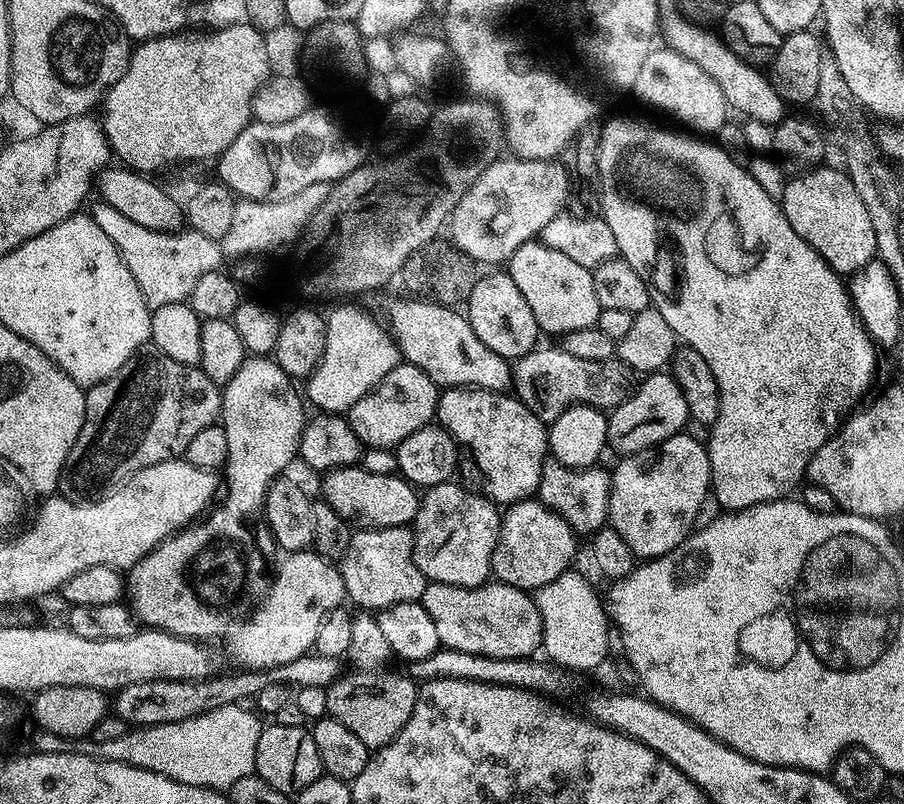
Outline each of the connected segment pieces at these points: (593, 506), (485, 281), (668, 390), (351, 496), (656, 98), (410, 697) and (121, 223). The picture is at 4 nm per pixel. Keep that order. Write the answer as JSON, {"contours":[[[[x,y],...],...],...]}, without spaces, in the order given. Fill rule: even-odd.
{"contours":[[[[547,459],[542,466],[542,478],[538,499],[552,512],[556,512],[581,537],[591,537],[597,530],[608,524],[608,503],[612,478],[600,466],[591,468],[567,468],[554,459]]],[[[504,270],[489,272],[492,272],[489,276],[481,275],[477,279],[474,290],[470,290],[470,298],[466,301],[466,315],[474,334],[478,334],[478,338],[482,338],[482,342],[486,342],[486,346],[490,346],[490,350],[494,350],[494,354],[504,357],[509,362],[514,362],[537,347],[536,339],[541,339],[542,333],[538,322],[534,322],[534,314],[530,310],[526,298],[522,298],[518,286],[514,286],[514,278],[510,278],[507,271]]],[[[661,370],[643,377],[640,385],[629,391],[627,398],[617,408],[607,413],[608,448],[620,453],[621,457],[633,456],[647,448],[657,448],[666,438],[681,435],[685,431],[684,423],[690,417],[686,398],[678,382],[667,371]]],[[[349,466],[331,469],[323,480],[324,501],[334,506],[341,518],[360,530],[411,525],[416,519],[416,511],[420,509],[417,489],[399,474],[370,474],[363,466]]],[[[667,46],[653,47],[646,54],[638,70],[635,92],[637,98],[645,100],[650,107],[673,112],[685,124],[681,124],[685,129],[696,134],[715,134],[730,120],[730,109],[722,90],[718,90],[718,82],[714,82],[714,78],[710,78],[710,74],[706,74],[702,66],[690,62],[690,58]]],[[[356,672],[353,676],[341,675],[326,690],[327,715],[334,717],[346,730],[358,734],[362,742],[375,750],[386,746],[406,726],[410,714],[414,710],[414,702],[418,691],[417,681],[407,675],[394,676],[388,672],[375,676],[372,672]]],[[[99,198],[93,199],[89,206],[88,215],[114,242],[151,309],[187,301],[202,274],[221,267],[220,262],[224,259],[221,245],[198,231],[186,228],[176,232],[160,232],[144,228]]]]}

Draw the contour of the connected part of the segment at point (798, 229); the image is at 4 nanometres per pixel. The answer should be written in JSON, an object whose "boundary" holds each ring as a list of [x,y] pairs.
{"boundary":[[[824,167],[801,171],[804,173],[793,180],[791,177],[784,185],[780,207],[786,214],[786,222],[794,226],[794,234],[806,241],[841,277],[848,278],[876,256],[874,226],[870,226],[870,214],[866,214],[866,206],[858,198],[858,190],[854,190],[848,173],[839,167]]]}

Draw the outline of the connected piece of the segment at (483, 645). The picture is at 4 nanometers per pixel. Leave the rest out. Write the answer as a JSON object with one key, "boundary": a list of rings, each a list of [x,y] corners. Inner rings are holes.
{"boundary":[[[485,582],[476,588],[446,586],[445,584],[425,583],[424,593],[418,602],[430,614],[434,627],[438,629],[438,638],[445,648],[462,650],[466,654],[482,654],[490,658],[503,660],[522,660],[533,655],[535,648],[541,647],[544,639],[542,618],[535,599],[525,589],[515,588],[499,582]]]}

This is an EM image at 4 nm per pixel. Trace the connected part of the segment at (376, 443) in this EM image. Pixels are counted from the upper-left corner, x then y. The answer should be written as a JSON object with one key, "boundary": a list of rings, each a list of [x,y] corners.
{"boundary":[[[401,362],[378,382],[346,413],[348,427],[360,439],[365,449],[391,448],[395,450],[402,441],[410,438],[414,430],[422,430],[433,423],[436,404],[440,400],[441,389],[418,366]]]}

